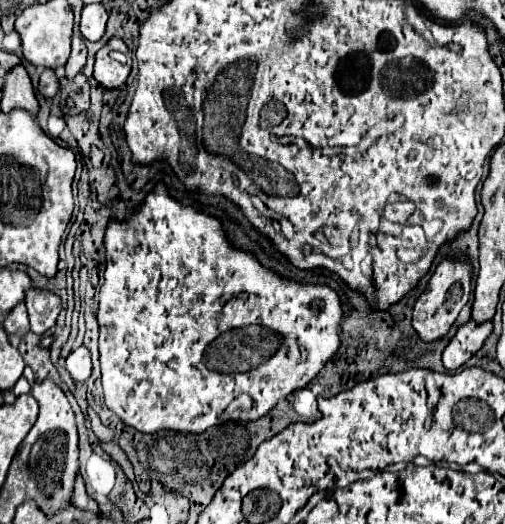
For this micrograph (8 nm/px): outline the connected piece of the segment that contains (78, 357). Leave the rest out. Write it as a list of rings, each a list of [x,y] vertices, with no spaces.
[[[85,347],[75,349],[69,357],[67,357],[67,371],[71,373],[71,379],[75,383],[85,383],[91,377],[93,365],[91,365],[91,355]]]

